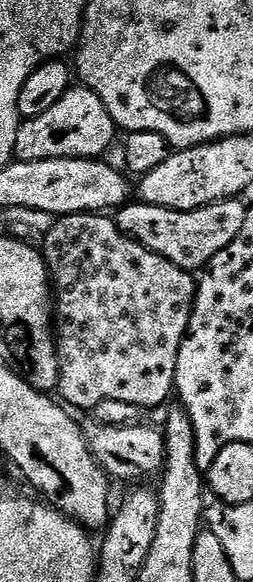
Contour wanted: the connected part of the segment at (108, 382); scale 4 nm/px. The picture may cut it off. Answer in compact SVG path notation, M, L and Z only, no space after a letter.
M111 215L61 216L53 224L56 225L44 236L42 255L44 263L48 265L50 287L54 293L54 335L58 354L58 370L60 371L59 399L73 409L96 408L99 404L106 403L107 400L112 404L133 404L136 408L156 408L159 404L164 403L167 405L169 403L169 401L167 402L168 395L171 397L176 387L178 350L182 346L184 335L188 332L192 303L196 301L197 277L184 268L174 266L166 258L154 254L149 248L139 244L137 240L129 238L116 225L116 221Z

